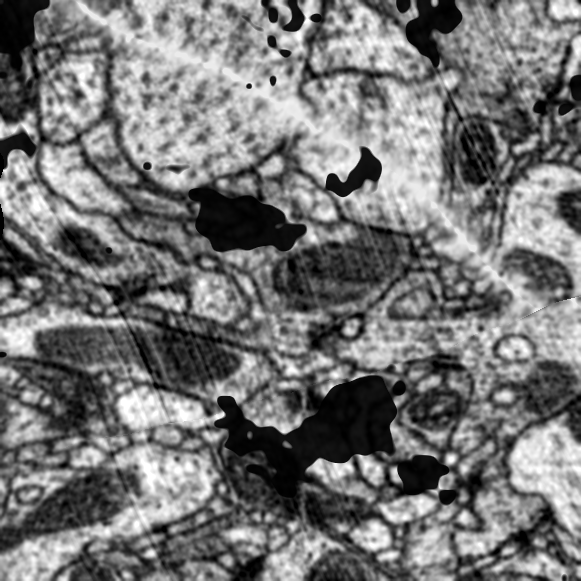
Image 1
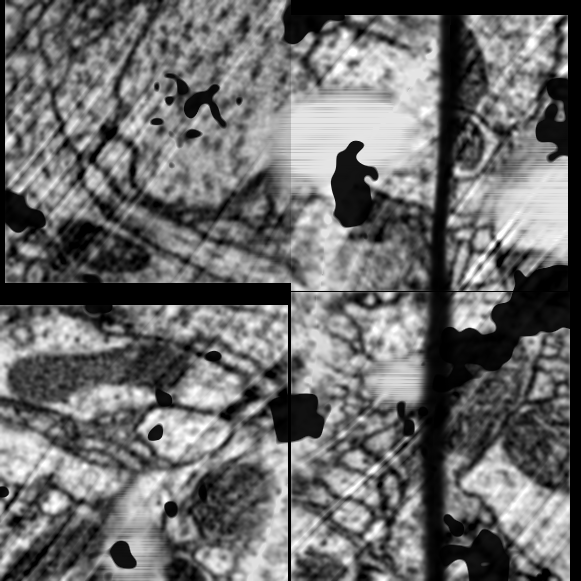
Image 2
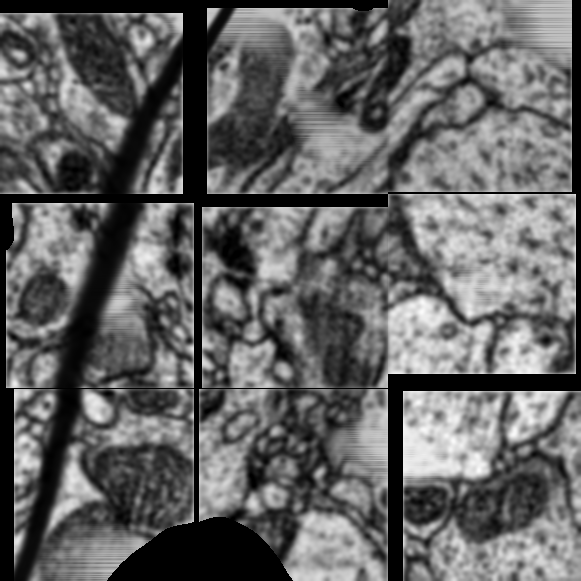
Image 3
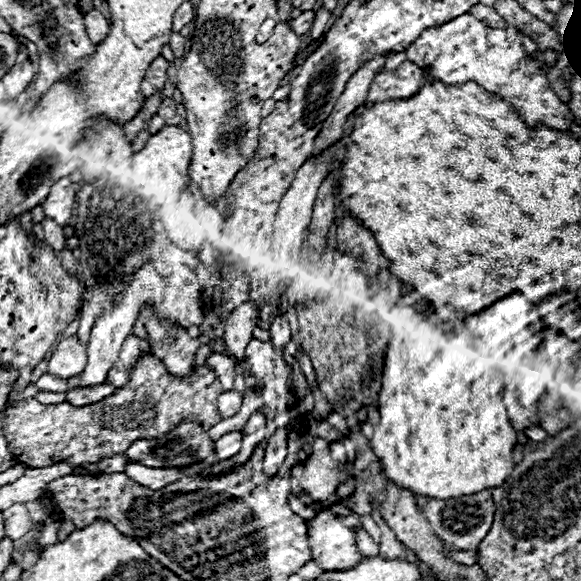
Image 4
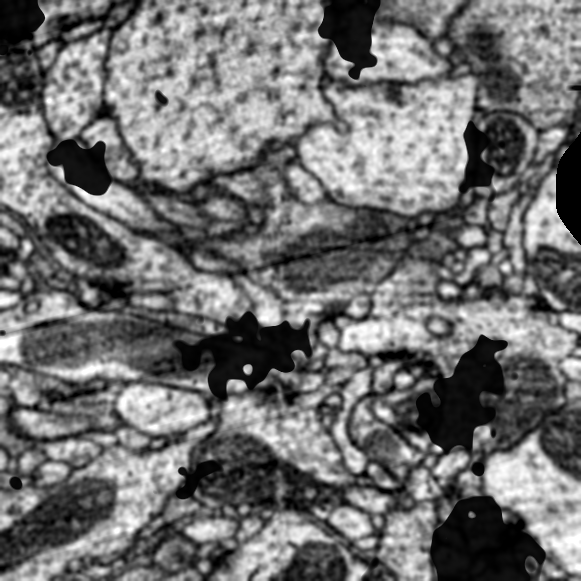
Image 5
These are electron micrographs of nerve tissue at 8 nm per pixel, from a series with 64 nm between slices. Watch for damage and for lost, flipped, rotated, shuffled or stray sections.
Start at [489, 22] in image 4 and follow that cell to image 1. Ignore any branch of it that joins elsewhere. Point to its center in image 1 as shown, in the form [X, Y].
[45, 59]

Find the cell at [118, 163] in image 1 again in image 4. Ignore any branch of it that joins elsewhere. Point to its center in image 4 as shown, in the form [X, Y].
[404, 82]

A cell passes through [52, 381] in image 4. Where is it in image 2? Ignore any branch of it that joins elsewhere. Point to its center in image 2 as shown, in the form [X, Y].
[378, 532]

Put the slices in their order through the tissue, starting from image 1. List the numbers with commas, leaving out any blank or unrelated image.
1, 5, 3, 2, 4

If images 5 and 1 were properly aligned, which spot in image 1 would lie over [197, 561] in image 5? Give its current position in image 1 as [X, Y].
[229, 566]

